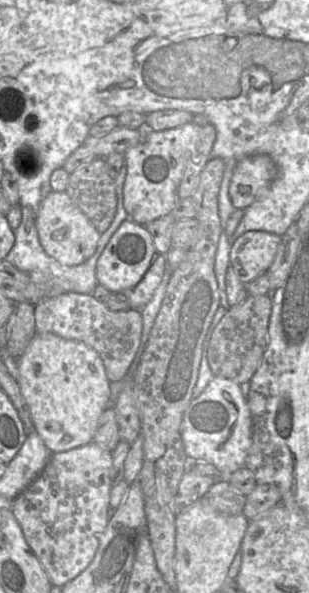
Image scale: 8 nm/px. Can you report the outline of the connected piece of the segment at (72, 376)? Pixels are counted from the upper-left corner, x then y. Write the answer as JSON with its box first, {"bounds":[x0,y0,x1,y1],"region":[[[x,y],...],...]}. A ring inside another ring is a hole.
{"bounds":[19,333,112,453],"region":[[[37,333],[19,361],[21,391],[29,406],[35,433],[52,453],[93,442],[104,410],[112,405],[111,381],[99,354],[77,340]]]}

